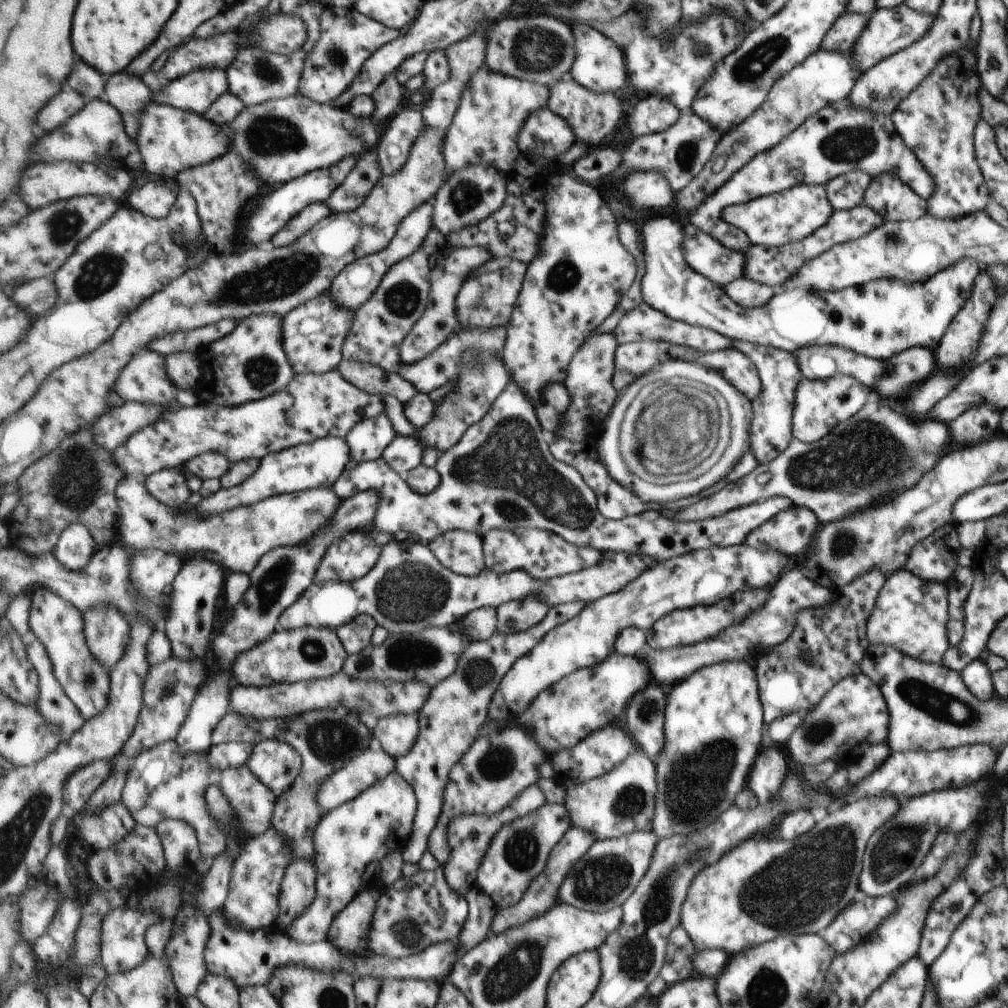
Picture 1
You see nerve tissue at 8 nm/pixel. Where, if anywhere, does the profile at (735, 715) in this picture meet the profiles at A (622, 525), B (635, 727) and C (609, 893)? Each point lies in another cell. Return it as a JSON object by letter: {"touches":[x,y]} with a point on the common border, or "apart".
{"A":"apart","B":{"touches":[662,725]},"C":{"touches":[655,834]}}

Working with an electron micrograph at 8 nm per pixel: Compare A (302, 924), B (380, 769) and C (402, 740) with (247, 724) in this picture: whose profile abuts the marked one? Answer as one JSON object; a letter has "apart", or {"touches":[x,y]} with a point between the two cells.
{"A":{"touches":[315,837]},"B":{"touches":[334,774]},"C":{"touches":[374,736]}}

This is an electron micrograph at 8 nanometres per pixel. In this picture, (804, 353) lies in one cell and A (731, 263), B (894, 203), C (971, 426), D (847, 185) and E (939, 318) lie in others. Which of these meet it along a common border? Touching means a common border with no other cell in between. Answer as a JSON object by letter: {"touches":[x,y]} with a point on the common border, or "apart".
{"A":"apart","B":"apart","C":"apart","D":"apart","E":{"touches":[842,347]}}

